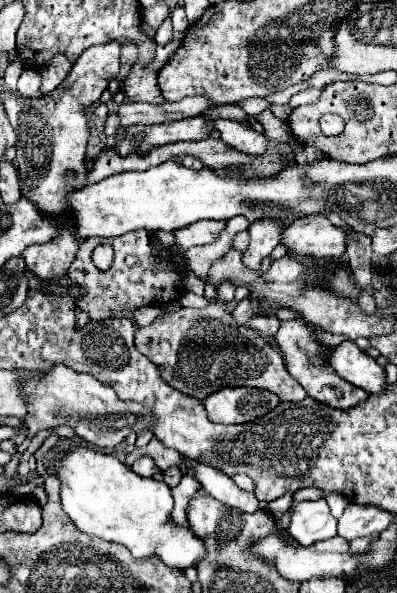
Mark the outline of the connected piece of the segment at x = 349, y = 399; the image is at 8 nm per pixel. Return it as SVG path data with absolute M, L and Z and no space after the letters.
M288 320L288 322L280 322L280 328L278 332L274 334L274 342L278 346L278 350L282 352L284 356L284 362L286 362L286 368L290 372L290 376L294 376L302 388L308 392L310 398L330 406L330 408L340 408L340 410L348 410L348 408L354 408L358 406L360 402L368 400L368 392L354 386L354 384L348 384L346 380L342 380L340 376L336 376L336 372L332 372L332 368L326 366L326 350L320 350L320 348L326 348L324 344L320 344L308 330L306 322L304 320Z

